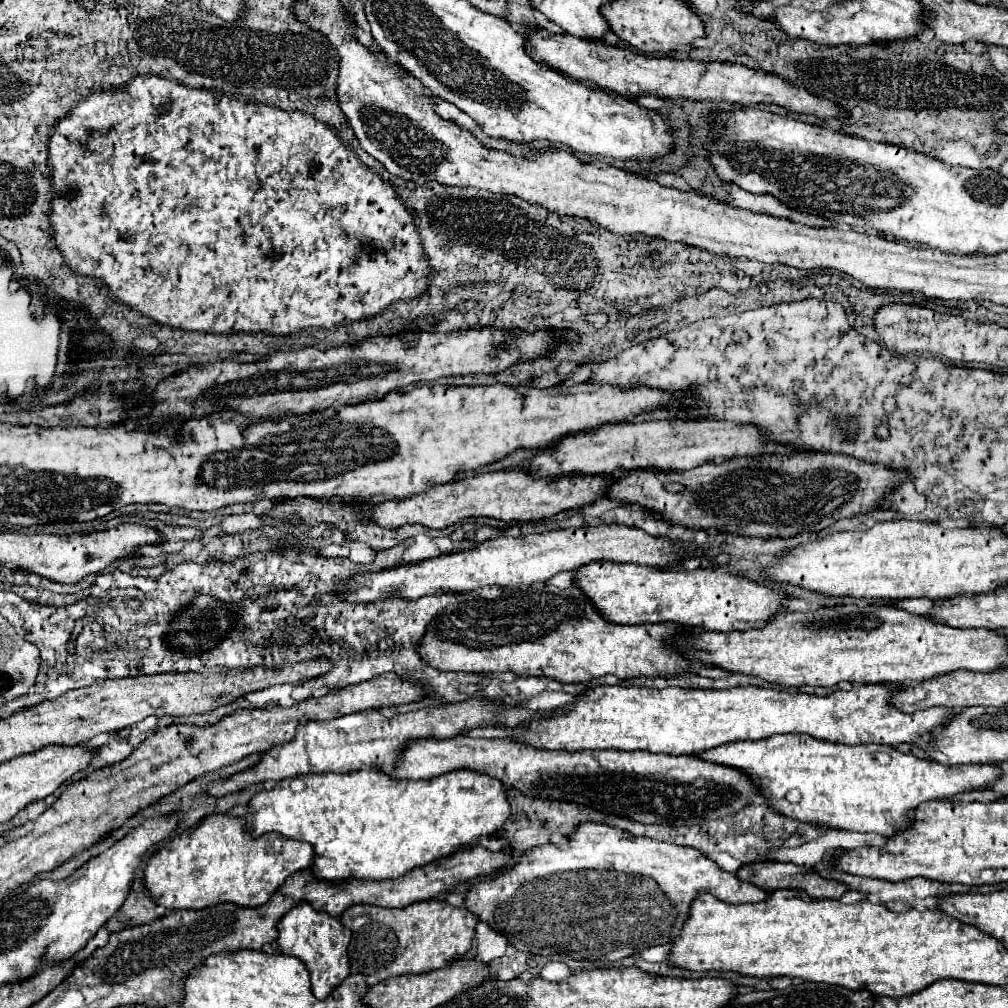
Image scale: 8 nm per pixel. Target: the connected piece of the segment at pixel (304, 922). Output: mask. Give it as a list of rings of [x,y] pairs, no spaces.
[[[298,903],[278,921],[276,943],[280,947],[280,953],[298,957],[306,965],[312,981],[312,993],[316,999],[326,999],[332,989],[336,989],[350,975],[350,963],[346,953],[350,943],[350,931],[342,927],[336,917],[324,915],[322,911],[312,909],[308,903]]]

